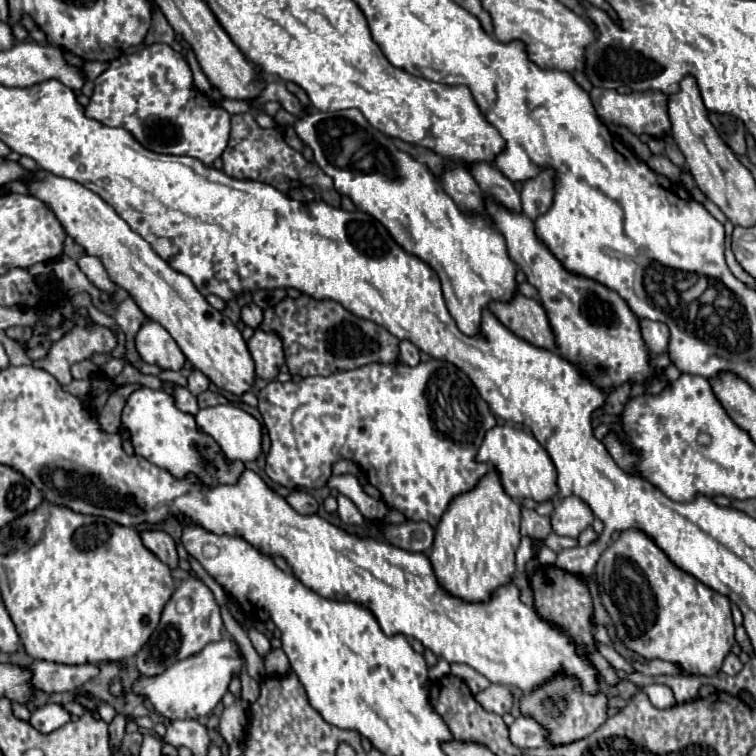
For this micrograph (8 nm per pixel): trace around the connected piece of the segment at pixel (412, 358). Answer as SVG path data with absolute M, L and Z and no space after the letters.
M402 341L400 343L400 361L410 365L410 367L416 367L420 363L420 351L416 345L412 345L410 341Z

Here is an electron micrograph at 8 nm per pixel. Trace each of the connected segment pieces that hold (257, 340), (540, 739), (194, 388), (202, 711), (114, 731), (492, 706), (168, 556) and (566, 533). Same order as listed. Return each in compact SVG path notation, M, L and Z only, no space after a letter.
M254 331L252 339L248 341L248 349L256 363L256 377L262 379L276 379L280 367L286 363L282 339L274 331Z
M518 717L512 725L510 725L510 741L520 747L544 747L548 743L548 735L550 731L540 725L534 717Z
M192 371L190 373L190 377L188 377L188 389L190 389L192 395L204 393L208 387L210 387L210 381L208 381L208 377L204 377L204 373L200 373L200 371Z
M222 637L220 641L208 643L196 657L188 657L188 661L178 661L160 677L152 677L152 681L148 681L148 677L140 677L134 685L134 691L142 693L154 705L154 709L170 721L194 719L200 715L208 715L216 709L224 693L228 691L232 677L240 677L242 667L244 655L240 645L232 637Z
M118 713L110 723L110 745L120 745L120 739L124 735L124 725L126 725L126 717Z
M494 683L488 689L484 689L484 693L478 693L476 701L486 711L492 711L498 715L504 715L512 709L512 693L506 685L500 685L500 683Z
M146 531L142 533L144 545L170 569L178 569L178 553L174 539L164 531Z
M566 497L554 507L552 531L560 537L578 537L592 521L594 515L582 499Z

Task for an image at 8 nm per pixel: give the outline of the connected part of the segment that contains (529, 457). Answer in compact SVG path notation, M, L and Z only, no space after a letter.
M496 425L486 435L476 455L478 463L488 463L500 475L504 491L512 499L532 497L534 501L548 501L556 495L556 469L546 449L528 433L514 429L512 425Z

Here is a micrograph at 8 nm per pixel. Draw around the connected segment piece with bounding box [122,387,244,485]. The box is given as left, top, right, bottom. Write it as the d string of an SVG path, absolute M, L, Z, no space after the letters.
M144 387L132 393L122 411L122 427L130 431L132 445L138 455L170 471L174 477L184 477L186 473L194 473L200 477L204 485L218 485L218 483L236 481L236 477L244 469L240 461L234 461L230 467L226 467L224 459L220 457L220 449L212 441L212 437L202 435L196 429L194 417L190 413L176 409L172 395L164 391L152 391Z

